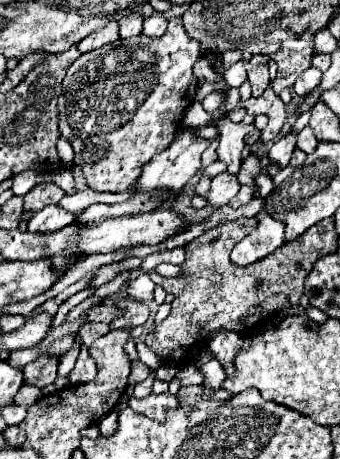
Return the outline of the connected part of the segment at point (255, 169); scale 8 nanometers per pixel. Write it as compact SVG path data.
M248 156L246 162L242 162L242 168L240 168L240 174L238 174L238 182L240 184L246 184L250 188L254 188L254 196L258 196L258 188L256 188L256 182L254 178L262 172L262 166L260 166L260 160L256 156Z

